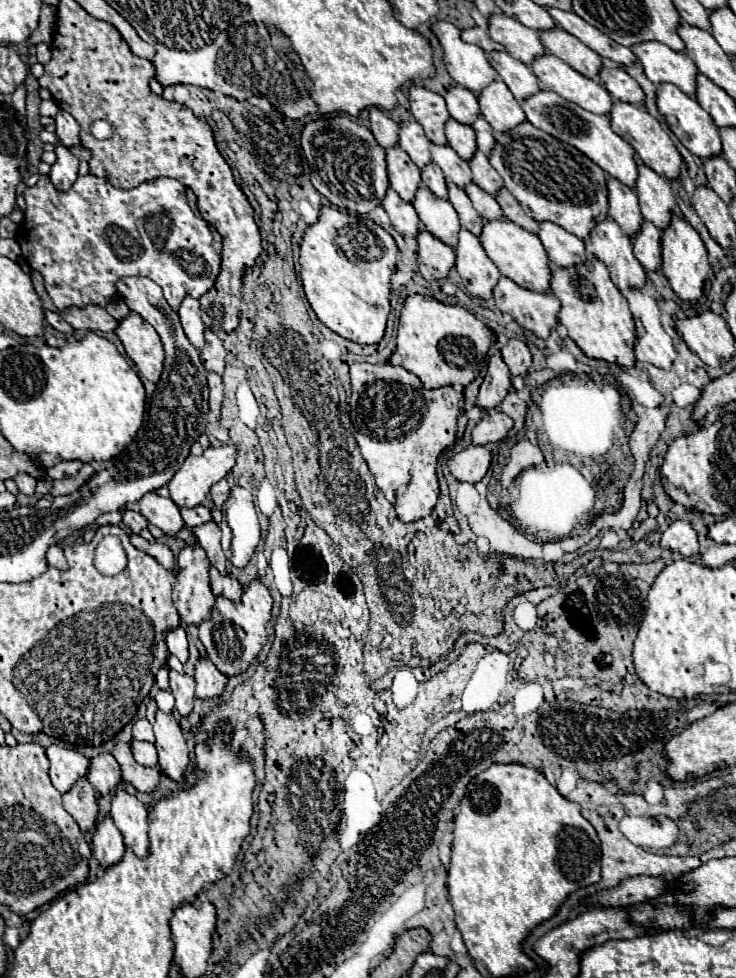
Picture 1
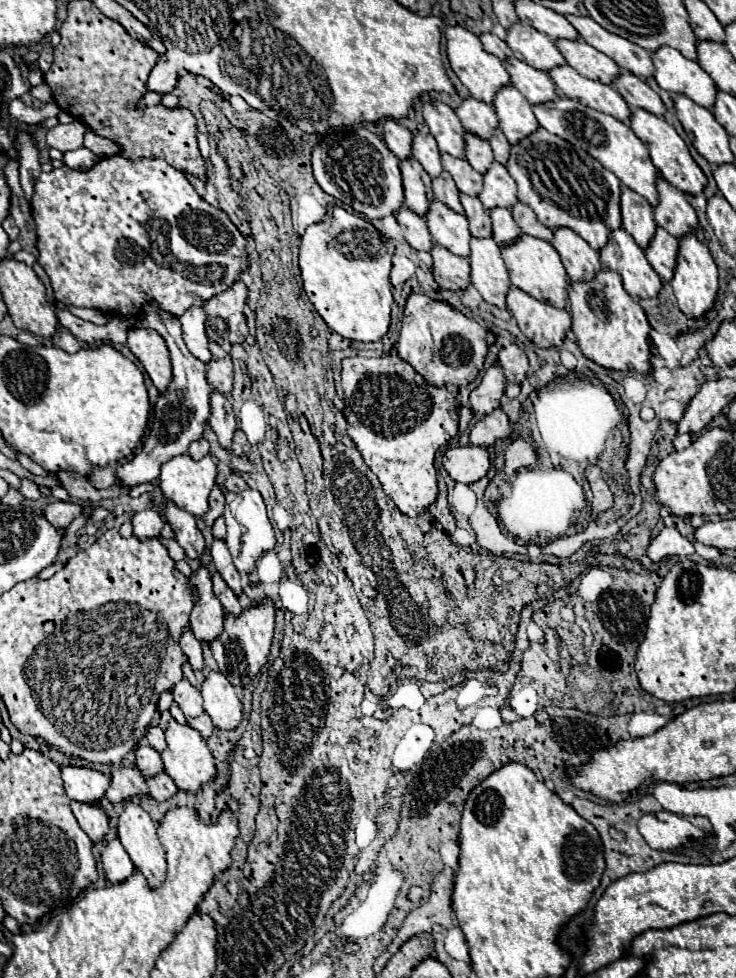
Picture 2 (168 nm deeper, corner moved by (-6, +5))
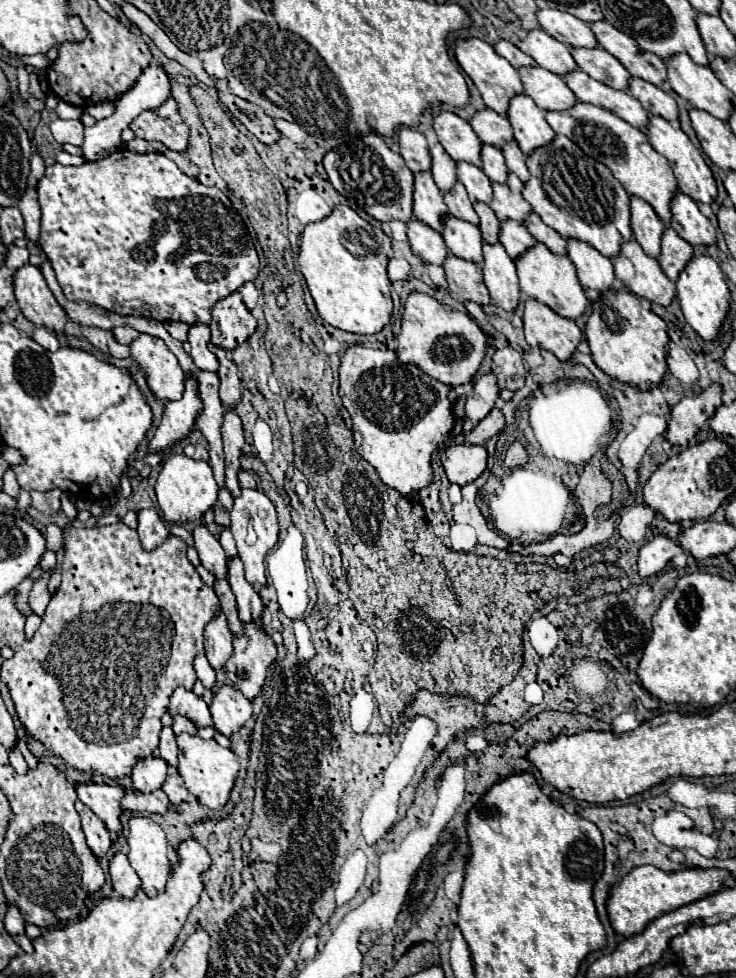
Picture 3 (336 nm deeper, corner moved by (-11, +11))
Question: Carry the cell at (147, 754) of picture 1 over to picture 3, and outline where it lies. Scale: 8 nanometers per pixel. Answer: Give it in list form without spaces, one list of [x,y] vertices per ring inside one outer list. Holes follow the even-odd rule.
[[[150,757],[150,759],[140,759],[134,769],[132,769],[132,789],[136,793],[152,793],[156,789],[160,789],[164,785],[166,779],[166,763],[162,763],[162,759],[158,757]]]

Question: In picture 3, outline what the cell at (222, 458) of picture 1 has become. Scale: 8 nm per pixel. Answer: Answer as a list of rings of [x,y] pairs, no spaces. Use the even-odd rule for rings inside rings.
[[[172,453],[166,457],[162,471],[158,475],[156,497],[160,505],[160,515],[166,523],[188,523],[202,519],[202,515],[210,507],[214,507],[218,499],[218,485],[206,461],[194,461],[184,453]]]

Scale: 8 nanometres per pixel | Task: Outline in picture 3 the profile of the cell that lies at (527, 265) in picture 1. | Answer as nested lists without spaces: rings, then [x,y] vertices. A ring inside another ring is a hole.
[[[536,243],[524,255],[520,255],[520,259],[516,259],[516,269],[520,279],[520,291],[526,297],[536,299],[538,303],[544,303],[558,315],[566,319],[574,319],[574,321],[586,311],[586,305],[588,305],[586,293],[582,285],[578,283],[574,263],[570,263],[566,255],[554,255],[552,251],[546,251],[542,243]]]

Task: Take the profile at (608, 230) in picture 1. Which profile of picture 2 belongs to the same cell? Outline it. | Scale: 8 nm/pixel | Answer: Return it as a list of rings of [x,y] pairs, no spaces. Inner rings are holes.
[[[615,229],[609,233],[607,245],[599,251],[601,267],[613,269],[621,275],[623,287],[631,297],[655,297],[661,289],[661,279],[647,263],[643,249],[635,243],[635,239],[623,229]]]

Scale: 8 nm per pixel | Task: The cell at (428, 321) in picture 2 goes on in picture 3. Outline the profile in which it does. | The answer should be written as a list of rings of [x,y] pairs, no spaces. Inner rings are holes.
[[[410,293],[404,303],[402,331],[396,337],[396,357],[412,363],[444,385],[458,387],[472,381],[486,353],[486,335],[468,313],[448,311],[440,301],[424,293]]]

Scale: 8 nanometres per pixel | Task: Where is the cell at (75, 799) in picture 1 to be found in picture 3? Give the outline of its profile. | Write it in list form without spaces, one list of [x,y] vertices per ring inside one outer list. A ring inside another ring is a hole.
[[[76,801],[76,811],[80,813],[80,819],[82,819],[82,831],[86,835],[86,845],[98,859],[102,859],[112,845],[112,837],[106,831],[106,825],[82,801]]]

